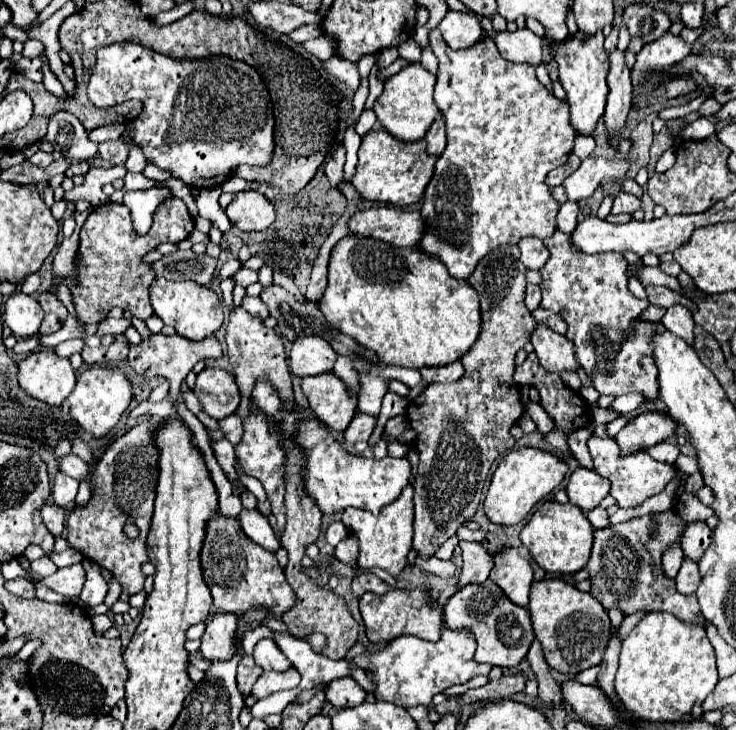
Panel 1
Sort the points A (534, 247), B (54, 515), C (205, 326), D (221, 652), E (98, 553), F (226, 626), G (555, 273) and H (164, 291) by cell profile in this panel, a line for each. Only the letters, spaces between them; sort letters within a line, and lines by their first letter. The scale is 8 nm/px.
A
B
C H
D F
E
G

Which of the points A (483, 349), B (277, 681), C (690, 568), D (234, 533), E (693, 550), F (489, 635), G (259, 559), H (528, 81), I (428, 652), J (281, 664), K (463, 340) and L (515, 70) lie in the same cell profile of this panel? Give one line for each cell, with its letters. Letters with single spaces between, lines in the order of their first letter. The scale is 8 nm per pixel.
A
B
C
D G
E
F
H L
I
J
K

